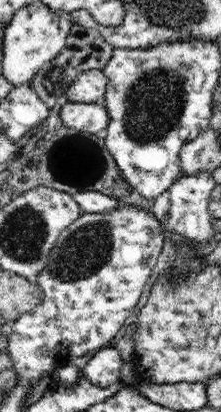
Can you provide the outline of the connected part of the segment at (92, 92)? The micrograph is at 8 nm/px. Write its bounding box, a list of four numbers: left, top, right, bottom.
[66,69,107,103]

